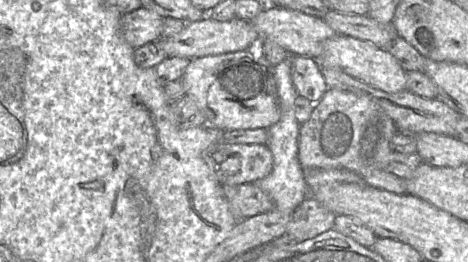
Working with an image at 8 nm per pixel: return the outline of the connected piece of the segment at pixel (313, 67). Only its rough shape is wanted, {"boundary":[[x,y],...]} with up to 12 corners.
{"boundary":[[292,56],[299,96],[316,104],[328,91],[318,60]]}

